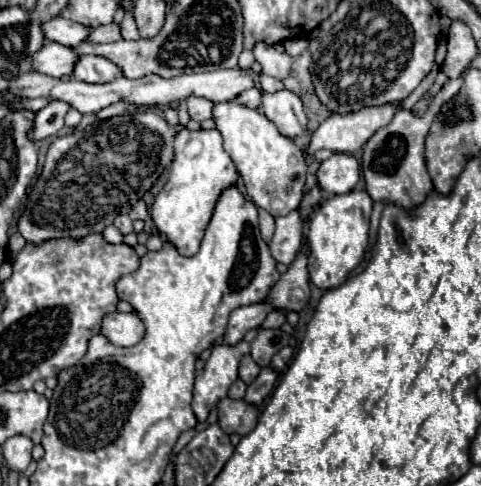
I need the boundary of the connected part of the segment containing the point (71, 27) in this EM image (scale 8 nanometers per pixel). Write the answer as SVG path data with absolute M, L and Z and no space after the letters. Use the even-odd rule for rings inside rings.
M54 18L46 24L42 24L42 30L50 42L58 42L64 46L78 46L88 40L94 28L66 20L66 18Z

